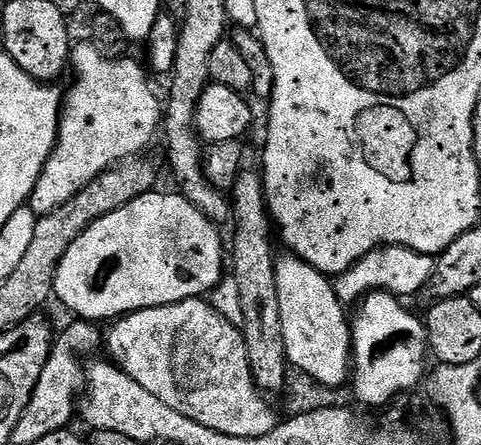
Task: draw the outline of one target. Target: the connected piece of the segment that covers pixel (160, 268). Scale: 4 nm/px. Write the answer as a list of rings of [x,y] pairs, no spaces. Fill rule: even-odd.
[[[172,192],[172,194],[159,193],[142,194],[137,200],[125,204],[125,208],[117,208],[117,212],[109,212],[105,216],[101,216],[93,224],[89,224],[85,228],[85,232],[81,236],[77,236],[77,240],[73,240],[73,244],[69,244],[69,252],[65,252],[65,256],[57,268],[54,297],[60,298],[75,313],[76,319],[103,324],[106,318],[118,320],[138,310],[177,304],[190,298],[203,298],[222,280],[223,270],[225,274],[225,238],[223,242],[222,236],[219,235],[222,234],[220,227],[216,226],[214,222],[210,222],[194,204],[186,201],[182,194],[178,192]]]

